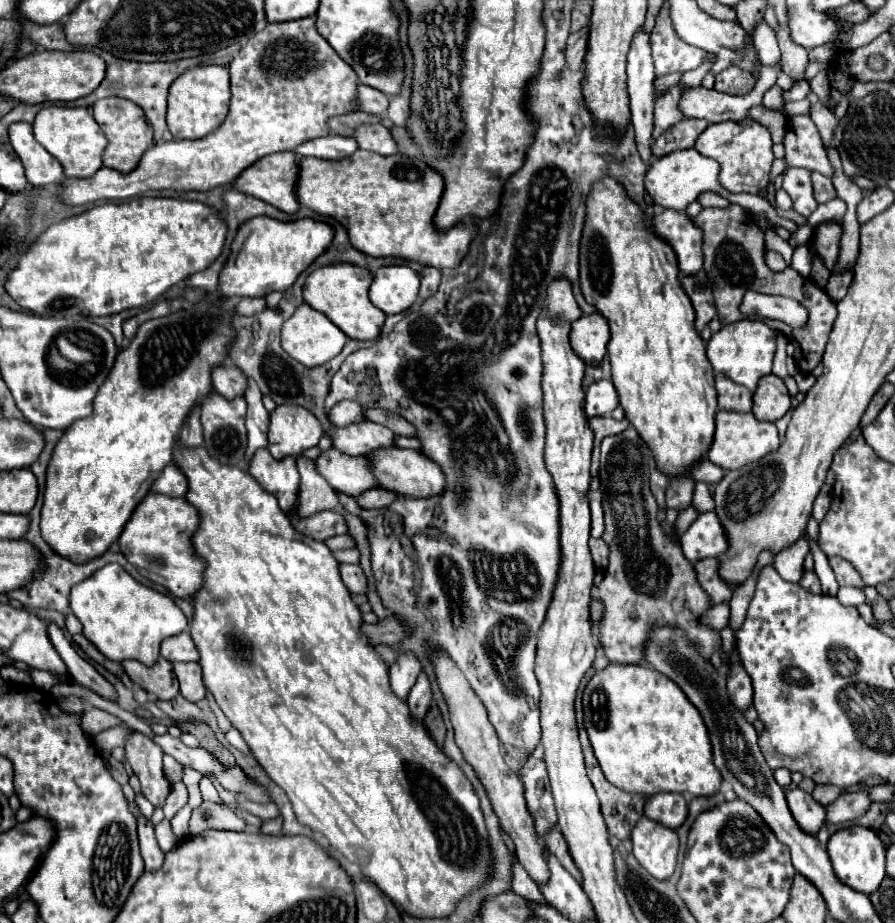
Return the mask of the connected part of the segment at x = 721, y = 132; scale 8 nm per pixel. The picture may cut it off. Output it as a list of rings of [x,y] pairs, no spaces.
[[[746,118],[742,122],[720,122],[710,124],[696,140],[696,150],[702,156],[708,156],[720,164],[720,184],[730,192],[748,192],[758,194],[768,186],[770,180],[770,168],[774,162],[772,154],[772,140],[770,132],[754,122],[752,118]]]

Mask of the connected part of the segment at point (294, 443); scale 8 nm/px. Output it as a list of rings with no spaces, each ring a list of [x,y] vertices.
[[[284,404],[270,414],[268,450],[276,460],[284,456],[300,456],[304,450],[318,446],[324,436],[320,420],[306,408]]]

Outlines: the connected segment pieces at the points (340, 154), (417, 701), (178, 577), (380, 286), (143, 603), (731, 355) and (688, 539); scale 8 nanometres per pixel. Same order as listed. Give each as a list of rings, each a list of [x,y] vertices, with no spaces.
[[[324,136],[324,138],[314,138],[308,140],[304,144],[300,144],[294,152],[298,156],[316,156],[316,158],[328,158],[328,160],[336,160],[336,158],[346,158],[350,154],[354,154],[358,150],[358,144],[354,138],[346,138],[346,136]]]
[[[422,672],[416,680],[416,684],[412,686],[410,694],[408,694],[408,708],[412,710],[414,718],[422,720],[430,702],[432,702],[432,688],[430,688],[430,682],[428,682],[428,676]]]
[[[150,492],[134,510],[132,518],[124,526],[118,538],[120,552],[136,570],[154,584],[164,586],[174,596],[192,602],[204,586],[204,560],[196,556],[192,536],[200,526],[200,514],[186,498],[168,498],[164,494]]]
[[[384,266],[374,272],[370,286],[370,302],[384,314],[408,310],[418,300],[420,278],[410,266]]]
[[[108,564],[100,570],[96,570],[88,580],[82,584],[76,584],[70,592],[70,610],[74,616],[82,622],[84,630],[82,634],[108,658],[114,662],[122,660],[138,660],[146,666],[154,664],[160,658],[160,642],[168,636],[176,636],[188,628],[188,620],[182,614],[182,610],[176,606],[174,598],[162,592],[156,592],[140,582],[136,582],[120,564]]]
[[[744,318],[736,324],[722,326],[716,334],[712,334],[712,338],[706,346],[706,356],[716,374],[724,374],[732,382],[746,386],[750,392],[754,392],[758,386],[758,380],[772,372],[774,350],[776,350],[776,332],[770,330],[760,320]]]
[[[716,512],[700,514],[686,530],[680,544],[682,544],[684,556],[690,562],[702,560],[706,556],[720,556],[728,550],[728,538]]]

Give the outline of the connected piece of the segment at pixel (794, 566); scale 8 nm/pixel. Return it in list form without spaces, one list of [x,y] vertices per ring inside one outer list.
[[[802,536],[796,544],[792,544],[790,548],[784,548],[776,556],[774,568],[784,580],[792,583],[800,582],[804,574],[804,558],[806,558],[804,552],[810,552],[810,550],[808,541]]]

